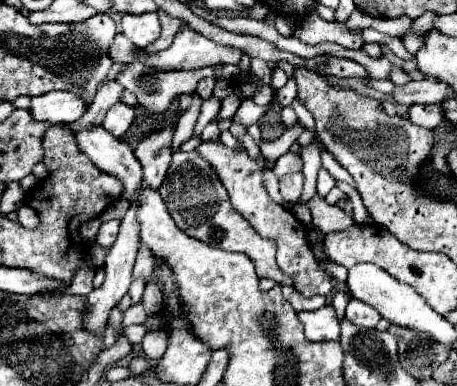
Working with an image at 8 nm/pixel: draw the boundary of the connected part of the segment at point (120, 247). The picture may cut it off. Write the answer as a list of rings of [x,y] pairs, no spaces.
[[[131,208],[125,218],[121,220],[121,230],[119,236],[113,244],[113,248],[109,250],[107,258],[105,258],[105,282],[101,288],[95,288],[89,296],[87,296],[87,316],[85,316],[85,328],[93,328],[93,332],[103,332],[105,330],[105,318],[107,312],[125,296],[125,292],[129,290],[131,284],[131,274],[133,274],[133,264],[135,264],[135,256],[137,256],[137,244],[139,244],[139,224],[135,218],[135,208]]]

